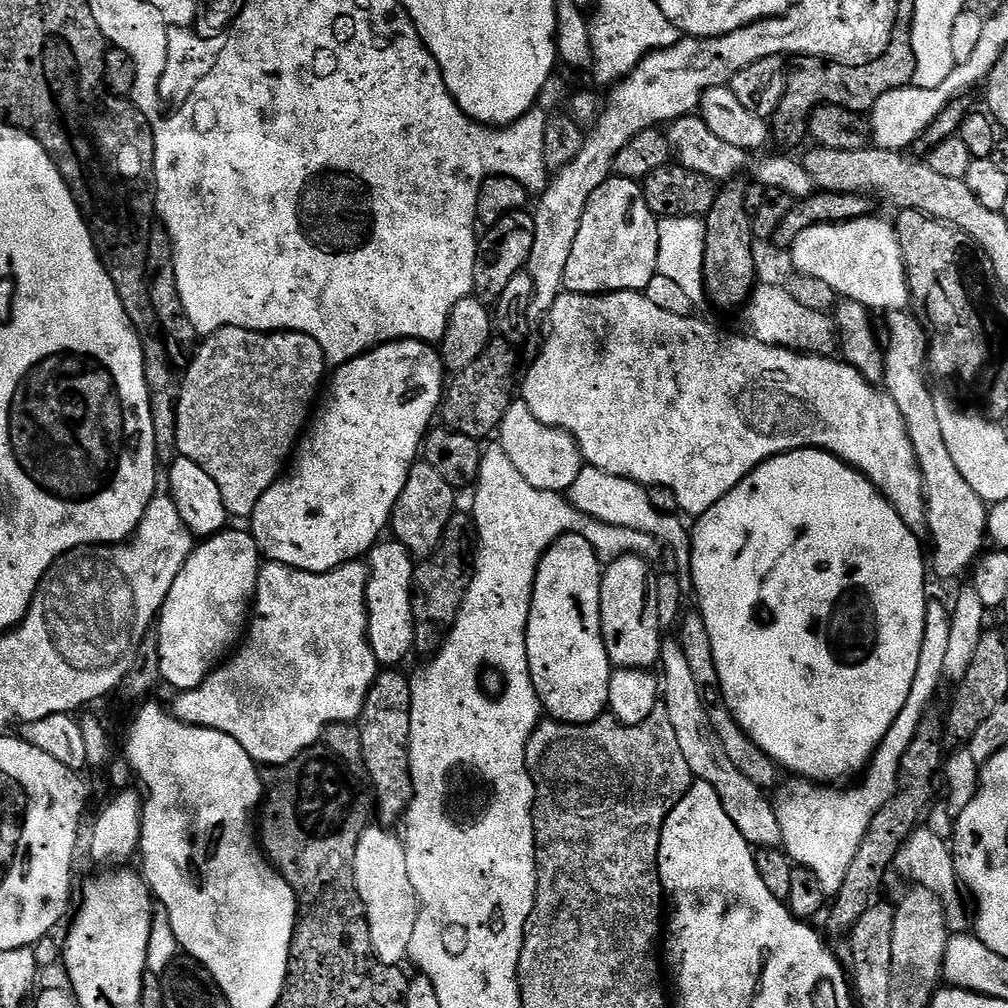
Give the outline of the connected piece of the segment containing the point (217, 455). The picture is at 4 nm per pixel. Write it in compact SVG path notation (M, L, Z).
M220 328L217 332L207 333L199 341L195 352L196 357L189 362L188 369L183 369L180 382L180 401L176 407L178 453L210 474L214 486L222 493L222 502L226 502L229 517L251 518L254 506L262 502L262 494L270 490L275 480L281 479L283 472L280 471L284 463L286 468L293 459L294 449L313 415L312 403L316 395L318 400L326 380L324 351L314 338L301 332L251 332L245 328Z

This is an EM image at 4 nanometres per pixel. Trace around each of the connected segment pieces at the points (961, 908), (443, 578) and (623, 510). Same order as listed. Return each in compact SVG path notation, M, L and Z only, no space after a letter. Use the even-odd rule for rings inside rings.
M940 802L933 803L926 816L926 825L917 827L912 832L902 850L898 852L893 867L904 875L912 878L912 882L921 888L930 890L942 902L946 910L947 928L949 933L956 935L968 932L972 924L970 908L962 896L964 895L959 876L956 872L956 861L953 858L948 841L954 836L954 819L947 813L945 805ZM969 912L969 914L968 914Z
M457 511L450 518L436 551L430 558L416 564L416 576L412 579L412 608L416 612L415 651L435 654L444 645L444 638L452 631L456 616L466 598L466 590L472 581L474 553L478 547L476 522L467 511Z
M585 466L580 469L578 478L574 478L574 486L568 489L566 495L579 512L598 522L610 526L626 526L630 530L642 530L667 547L668 544L672 548L689 547L690 532L687 527L684 529L685 521L679 515L657 510L654 502L650 502L648 488L643 484L606 474L606 470Z

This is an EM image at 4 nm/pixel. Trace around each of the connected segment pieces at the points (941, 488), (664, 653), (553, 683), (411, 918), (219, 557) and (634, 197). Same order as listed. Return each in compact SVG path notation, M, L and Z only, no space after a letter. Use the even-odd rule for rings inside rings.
M906 310L903 312L894 311L887 313L885 317L887 332L886 338L884 334L885 376L882 384L885 392L894 399L894 404L898 406L900 416L907 427L911 445L914 446L916 462L920 468L921 487L924 497L922 508L926 513L926 528L928 524L928 532L932 535L932 552L930 548L931 571L933 568L942 579L952 580L968 563L971 565L985 551L984 542L986 544L990 508L967 485L966 478L962 477L962 474L958 471L958 466L955 465L950 454L947 453L946 442L943 441L942 426L939 425L938 414L935 413L934 402L936 398L933 393L931 394L923 374L923 371L926 372L928 368L927 352L930 343L928 334L921 321L918 318L917 321L909 314L910 312Z
M665 639L661 643L658 664L659 667L664 667L664 676L662 672L662 707L666 710L671 724L674 725L674 734L678 738L678 746L682 749L682 754L690 766L693 777L714 786L718 798L722 798L722 806L726 810L726 814L730 814L730 822L734 822L734 826L738 826L742 838L748 845L753 849L780 848L782 830L778 826L773 801L765 789L760 788L754 782L750 782L750 778L746 778L746 774L742 774L742 770L738 770L738 766L734 766L734 762L730 762L726 749L722 747L722 738L718 738L718 730L714 730L714 722L708 713L709 705L704 703L702 689L694 683L694 674L690 670L690 662L686 662L686 654L682 650L679 639Z
M572 532L558 538L540 560L526 626L526 658L541 709L564 724L589 724L605 715L613 674L602 642L602 561L586 538Z
M369 826L356 847L354 882L366 910L374 954L383 964L403 965L403 960L409 959L410 938L414 938L414 922L418 922L420 913L420 903L410 883L410 874L406 874L403 839L384 828Z
M248 530L220 532L217 536L210 537L205 544L197 543L193 547L178 578L174 578L174 586L170 586L170 594L158 617L161 681L165 685L168 683L170 687L176 688L177 693L197 688L212 673L213 668L237 647L238 641L245 635L246 625L250 620L250 609L256 599L256 583L261 567L262 553L256 544L256 539Z
M615 174L609 176L594 194L590 194L590 202L586 206L586 214L582 214L582 226L578 226L578 238L574 238L574 250L570 250L570 262L566 262L564 271L564 287L570 292L580 292L583 296L595 296L597 294L607 294L609 292L643 292L645 286L650 282L650 278L658 275L656 267L658 266L658 226L660 220L652 213L650 206L646 206L644 189L637 181L627 180Z

